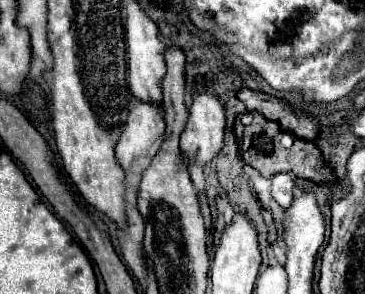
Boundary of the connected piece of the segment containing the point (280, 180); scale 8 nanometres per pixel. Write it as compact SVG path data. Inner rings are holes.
M275 174L273 176L273 186L271 186L273 198L283 206L289 208L293 202L293 192L295 192L295 180L289 174Z

